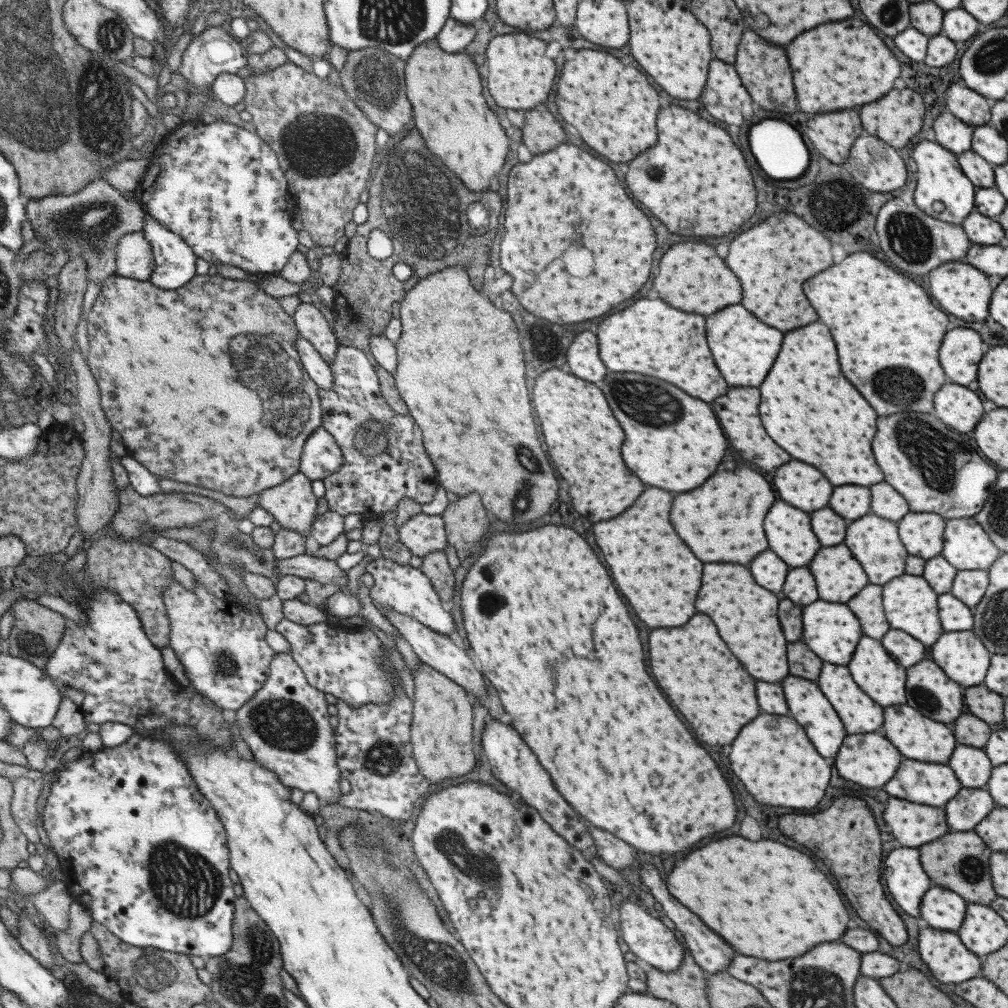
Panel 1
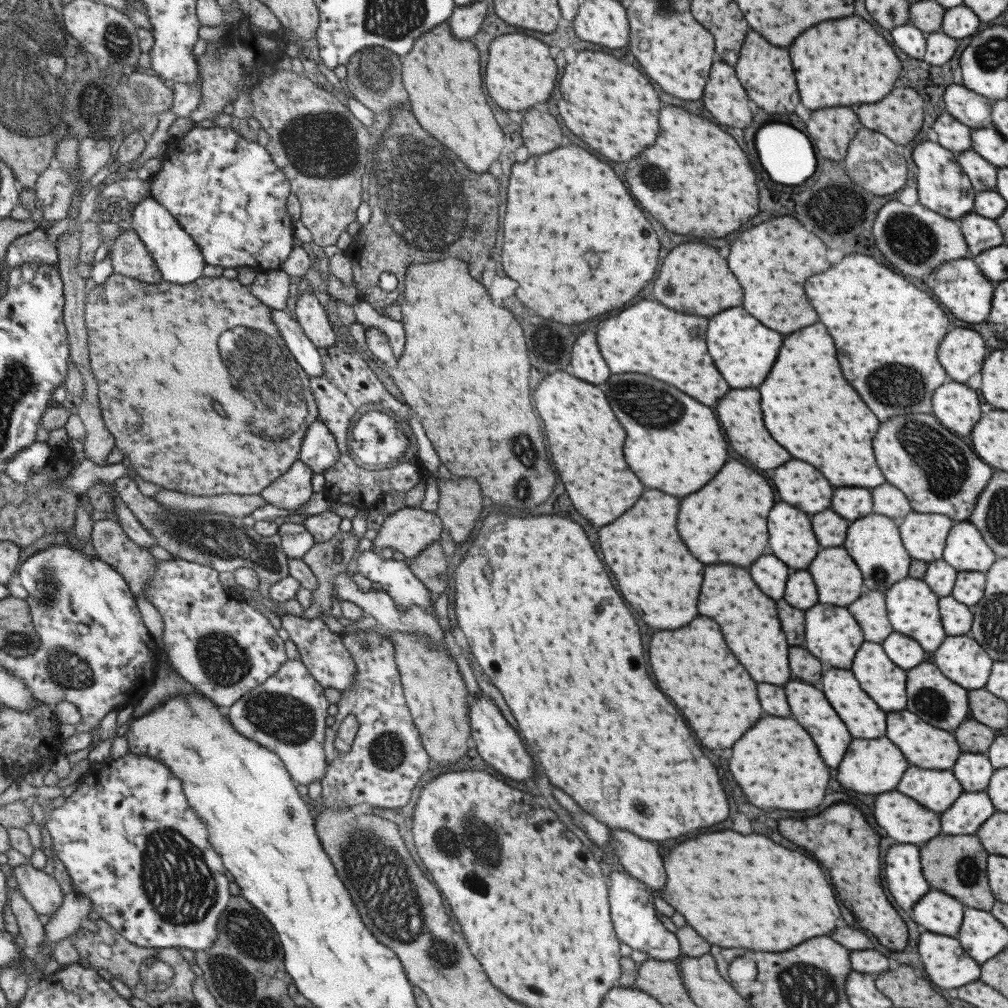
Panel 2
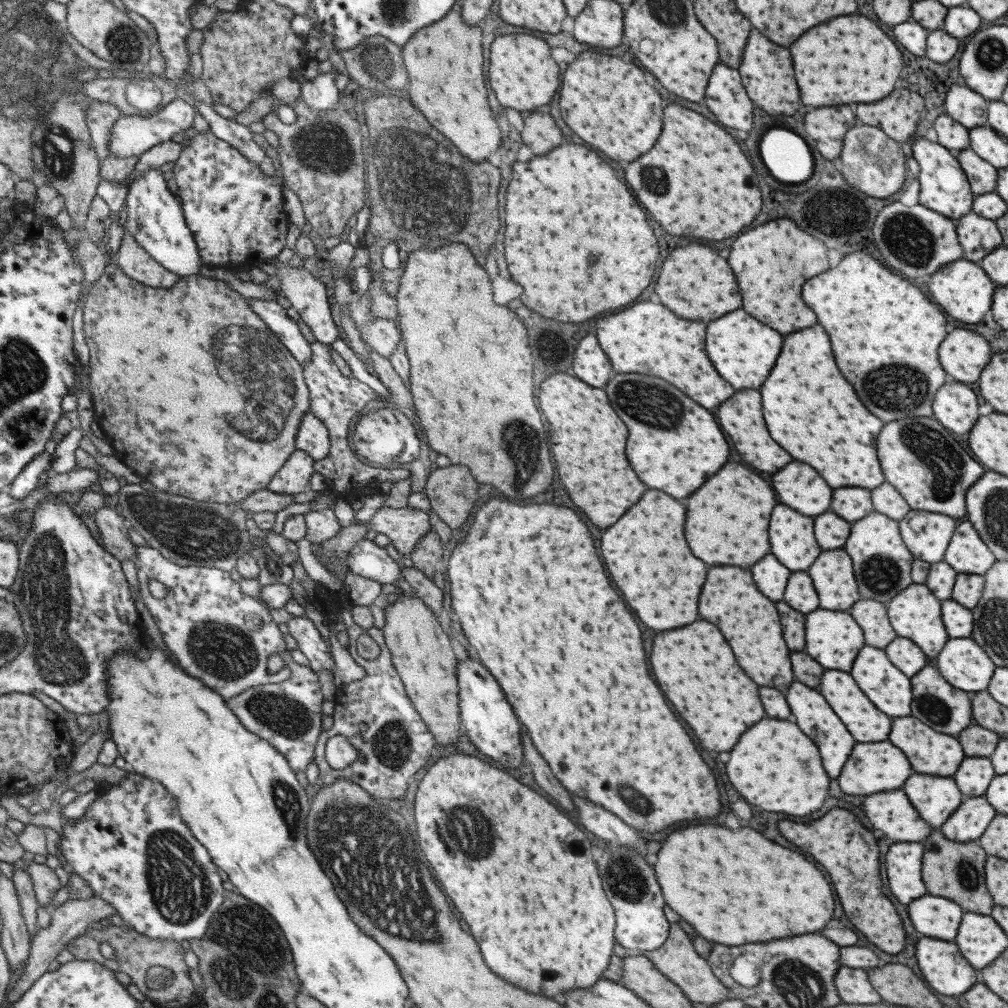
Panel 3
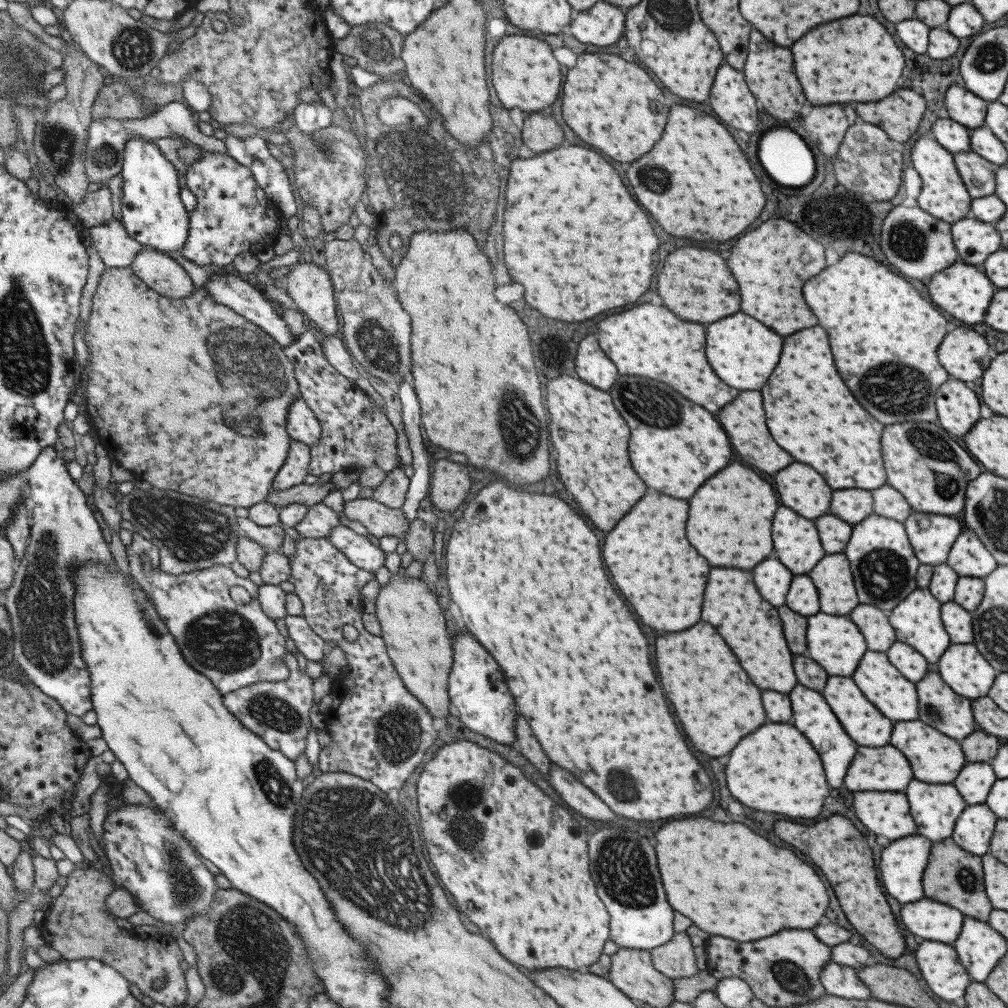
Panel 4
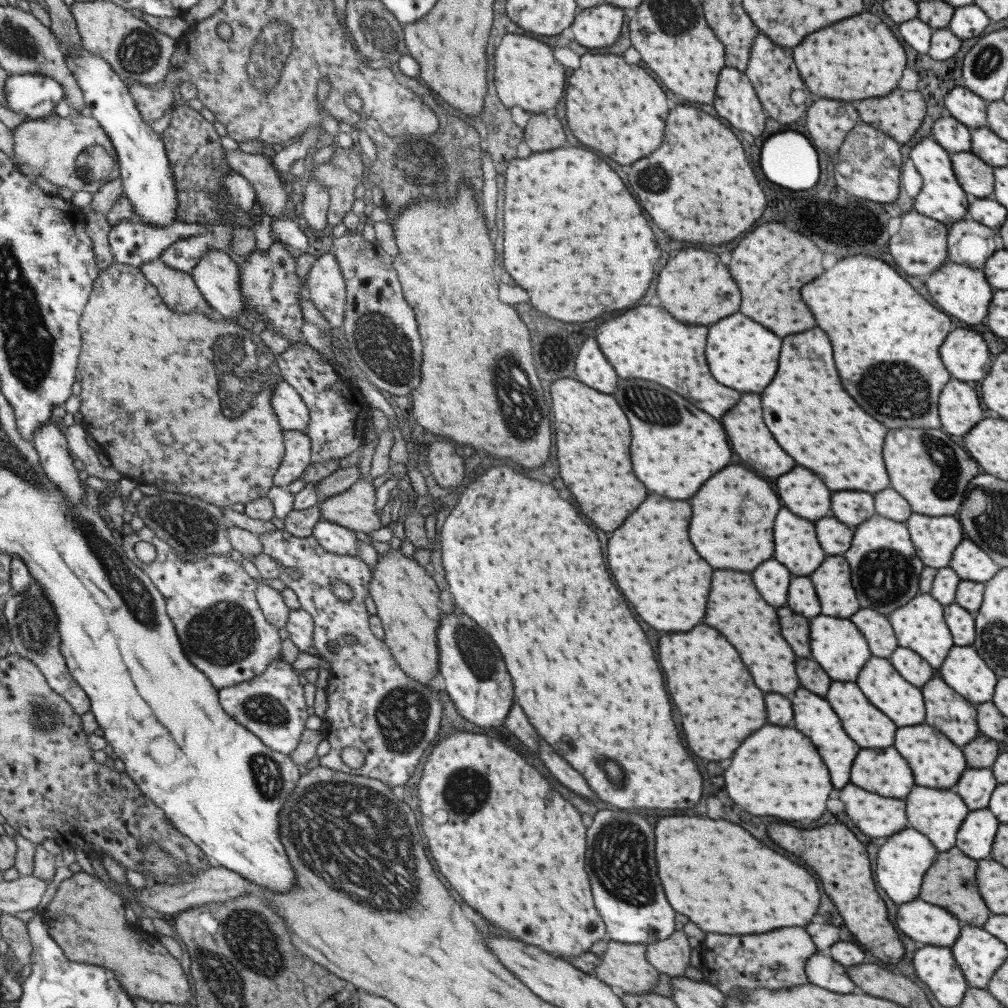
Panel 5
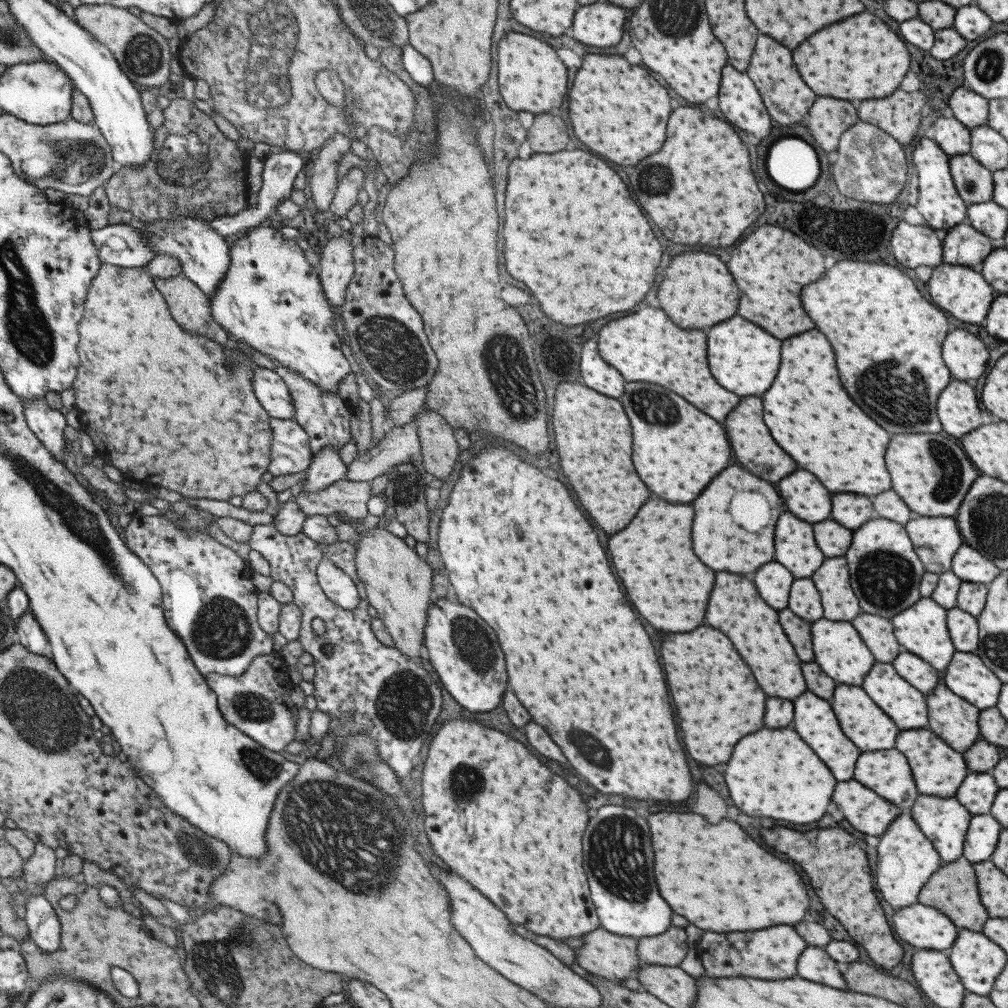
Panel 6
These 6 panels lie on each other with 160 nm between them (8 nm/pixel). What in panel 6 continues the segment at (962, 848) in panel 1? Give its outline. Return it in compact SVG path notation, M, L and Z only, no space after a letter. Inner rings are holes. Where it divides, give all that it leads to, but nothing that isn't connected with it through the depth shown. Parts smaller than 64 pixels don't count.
M962 856L954 862L940 865L921 887L916 902L927 904L927 906L942 912L958 929L981 933L982 925L988 919L985 907L981 904L978 895L972 863ZM939 902L941 902L941 910L939 910Z

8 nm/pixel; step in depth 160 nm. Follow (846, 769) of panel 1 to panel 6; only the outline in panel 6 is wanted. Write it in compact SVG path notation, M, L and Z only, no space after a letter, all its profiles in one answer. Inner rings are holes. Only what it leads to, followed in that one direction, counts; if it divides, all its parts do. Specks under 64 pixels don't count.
M893 748L887 752L863 752L855 762L853 780L901 808L909 808L917 798L905 756Z

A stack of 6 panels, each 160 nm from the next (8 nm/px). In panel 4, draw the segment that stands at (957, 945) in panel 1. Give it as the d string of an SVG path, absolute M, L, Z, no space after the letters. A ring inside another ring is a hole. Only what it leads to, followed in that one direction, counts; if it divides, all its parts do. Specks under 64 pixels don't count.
M923 940L915 950L915 962L929 990L941 1000L961 998L969 976L951 946Z

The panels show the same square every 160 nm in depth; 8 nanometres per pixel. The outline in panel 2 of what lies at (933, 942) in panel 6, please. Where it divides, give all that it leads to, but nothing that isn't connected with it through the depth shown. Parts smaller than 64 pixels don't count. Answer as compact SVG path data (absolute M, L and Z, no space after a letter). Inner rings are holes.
M927 892L913 908L913 922L923 926L927 932L957 937L961 926L961 914L965 906L943 892Z

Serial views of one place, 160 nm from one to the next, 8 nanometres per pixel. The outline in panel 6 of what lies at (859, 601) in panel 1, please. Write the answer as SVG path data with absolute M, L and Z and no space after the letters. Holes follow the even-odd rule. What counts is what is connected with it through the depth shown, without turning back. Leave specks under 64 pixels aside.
M861 614L851 620L861 640L877 662L891 662L901 651L896 638L891 634L891 624L883 618Z

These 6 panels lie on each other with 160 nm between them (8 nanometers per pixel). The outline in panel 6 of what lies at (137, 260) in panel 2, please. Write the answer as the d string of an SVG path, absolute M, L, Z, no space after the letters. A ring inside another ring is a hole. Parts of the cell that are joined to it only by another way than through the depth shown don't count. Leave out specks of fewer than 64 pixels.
M184 274L155 278L155 282L171 306L171 312L175 312L175 320L179 320L183 328L195 334L203 334L221 346L227 346L229 334L214 319L209 296L198 284L191 282Z

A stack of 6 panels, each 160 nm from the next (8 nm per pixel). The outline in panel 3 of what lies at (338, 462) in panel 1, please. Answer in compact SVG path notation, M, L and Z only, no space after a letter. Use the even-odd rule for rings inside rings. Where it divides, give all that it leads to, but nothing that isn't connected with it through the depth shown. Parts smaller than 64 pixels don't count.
M309 412L302 418L296 446L317 460L325 460L331 454L331 439L327 425L315 414Z

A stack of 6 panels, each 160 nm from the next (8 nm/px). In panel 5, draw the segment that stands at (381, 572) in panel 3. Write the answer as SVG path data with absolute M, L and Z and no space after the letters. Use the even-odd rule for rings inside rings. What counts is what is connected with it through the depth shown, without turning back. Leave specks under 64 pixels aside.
M330 521L320 522L315 526L314 537L323 545L327 551L339 555L359 554L357 550L357 536L351 532L350 528L334 524Z

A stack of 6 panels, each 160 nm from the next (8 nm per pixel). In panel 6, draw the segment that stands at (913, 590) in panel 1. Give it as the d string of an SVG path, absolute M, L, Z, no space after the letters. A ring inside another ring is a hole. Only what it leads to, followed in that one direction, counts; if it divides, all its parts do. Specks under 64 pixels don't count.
M923 597L891 618L893 634L902 650L918 656L935 670L943 671L956 651L946 627L946 610L930 597Z

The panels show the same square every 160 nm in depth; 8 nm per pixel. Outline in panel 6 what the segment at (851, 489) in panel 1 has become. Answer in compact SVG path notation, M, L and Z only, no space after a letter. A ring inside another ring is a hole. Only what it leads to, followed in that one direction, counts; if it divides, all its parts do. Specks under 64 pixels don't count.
M835 494L831 498L831 520L837 524L853 530L859 528L863 522L875 516L869 498L865 496L851 496L851 494Z

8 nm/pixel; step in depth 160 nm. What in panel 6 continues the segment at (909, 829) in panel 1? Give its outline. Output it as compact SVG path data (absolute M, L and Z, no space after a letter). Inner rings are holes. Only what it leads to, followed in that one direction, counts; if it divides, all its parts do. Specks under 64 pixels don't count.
M855 780L837 782L831 800L835 802L837 810L841 810L843 818L855 826L855 830L869 836L880 837L889 822L899 814L899 808L887 804L883 798Z

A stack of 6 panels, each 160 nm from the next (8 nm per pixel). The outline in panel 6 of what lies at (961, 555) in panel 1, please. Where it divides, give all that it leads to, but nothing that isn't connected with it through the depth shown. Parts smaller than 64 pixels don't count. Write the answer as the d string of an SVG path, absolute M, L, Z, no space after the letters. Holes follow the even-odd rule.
M961 545L952 556L950 571L962 583L987 585L994 580L1001 570L990 560L983 558L974 548Z

